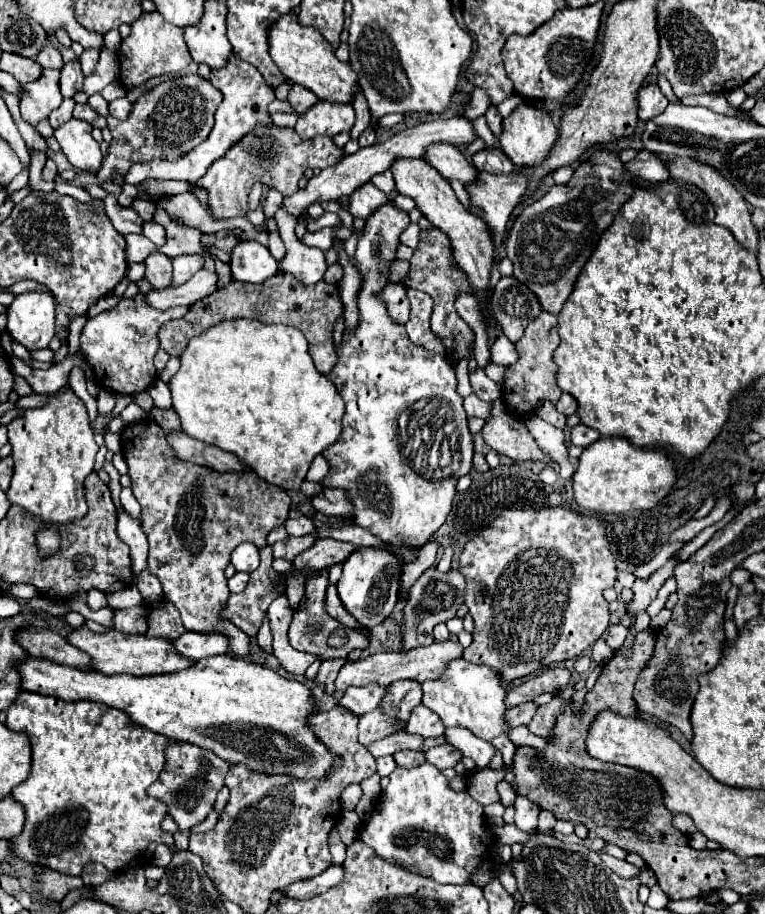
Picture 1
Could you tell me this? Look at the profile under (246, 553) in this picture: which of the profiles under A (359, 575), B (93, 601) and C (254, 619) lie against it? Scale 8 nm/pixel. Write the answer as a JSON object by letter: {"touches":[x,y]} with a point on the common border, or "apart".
{"A":"apart","B":"apart","C":{"touches":[259,561]}}

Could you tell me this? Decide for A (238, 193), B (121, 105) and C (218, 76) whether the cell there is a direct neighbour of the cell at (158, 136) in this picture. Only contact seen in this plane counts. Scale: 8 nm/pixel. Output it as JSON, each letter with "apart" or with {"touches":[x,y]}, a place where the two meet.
{"A":"apart","B":{"touches":[122,119]},"C":{"touches":[156,158]}}

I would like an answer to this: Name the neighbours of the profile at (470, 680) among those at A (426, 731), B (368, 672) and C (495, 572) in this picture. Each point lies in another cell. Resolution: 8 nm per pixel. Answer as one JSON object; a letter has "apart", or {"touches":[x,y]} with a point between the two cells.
{"A":{"touches":[435,713]},"B":{"touches":[442,671]},"C":{"touches":[482,665]}}

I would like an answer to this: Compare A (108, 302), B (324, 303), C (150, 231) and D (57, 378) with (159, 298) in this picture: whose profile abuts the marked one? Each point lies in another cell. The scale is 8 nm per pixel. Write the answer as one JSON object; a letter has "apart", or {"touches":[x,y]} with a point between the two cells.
{"A":"apart","B":{"touches":[204,297]},"C":"apart","D":"apart"}

